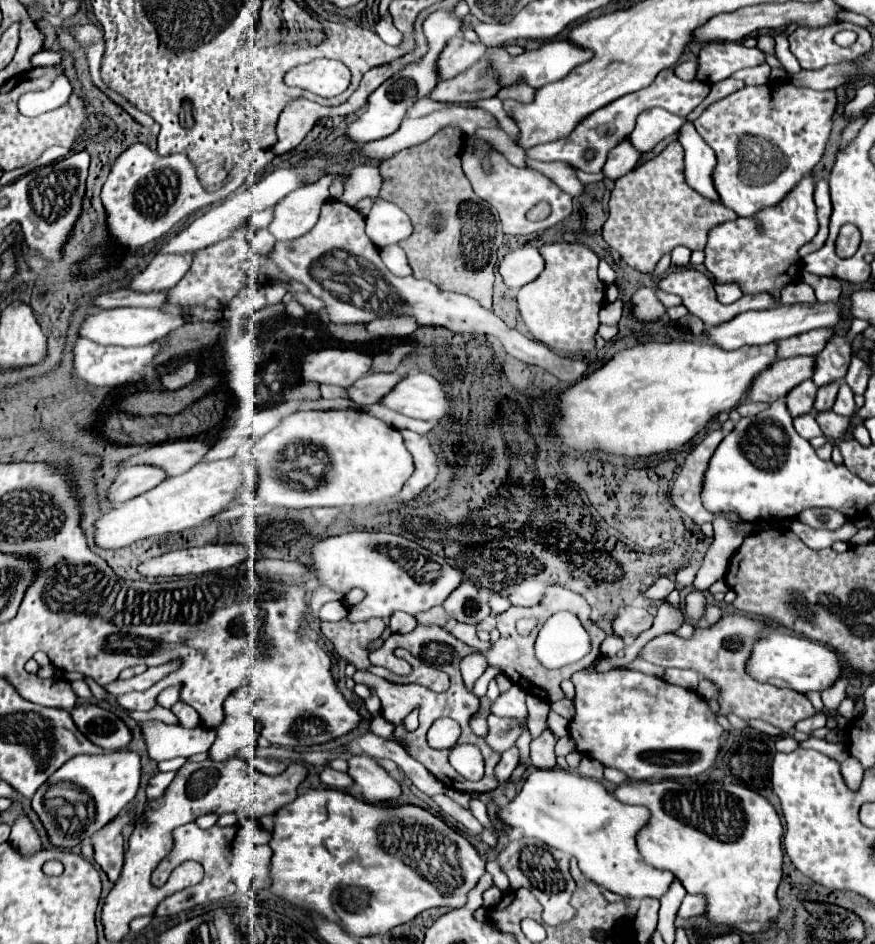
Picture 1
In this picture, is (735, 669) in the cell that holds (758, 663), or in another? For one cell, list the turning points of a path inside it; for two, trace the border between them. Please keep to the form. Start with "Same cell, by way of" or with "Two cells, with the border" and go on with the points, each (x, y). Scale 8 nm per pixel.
Two cells, with the border (776, 628), (766, 633), (753, 646), (746, 669), (753, 678), (762, 681), (762, 683), (769, 683), (777, 686), (777, 688), (790, 688)

